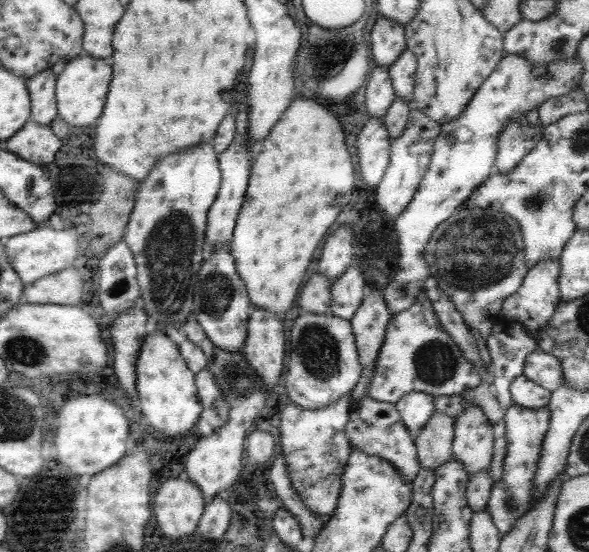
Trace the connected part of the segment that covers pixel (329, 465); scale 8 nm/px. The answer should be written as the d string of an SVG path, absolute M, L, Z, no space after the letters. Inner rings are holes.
M350 393L320 409L304 409L288 401L282 411L280 435L282 452L290 471L293 488L317 516L330 516L337 508L342 491L342 474L352 447L344 429L350 416Z

